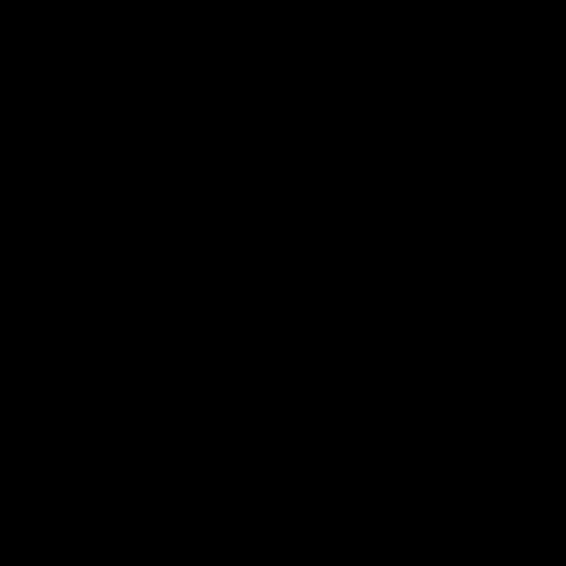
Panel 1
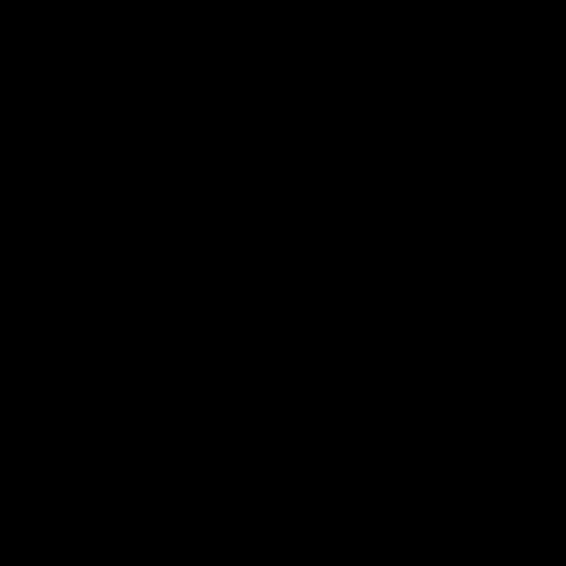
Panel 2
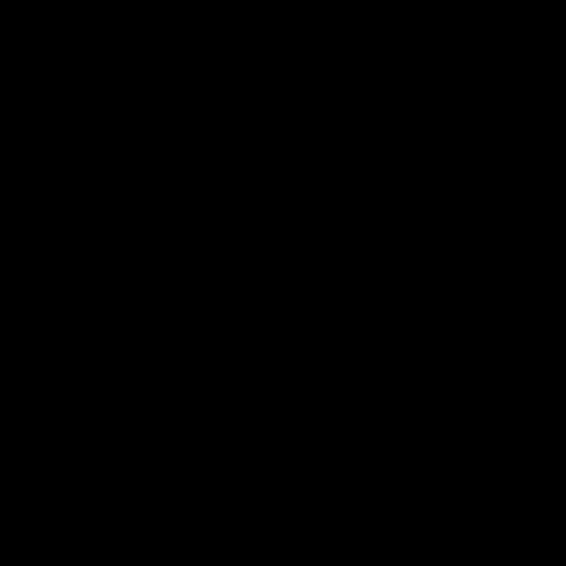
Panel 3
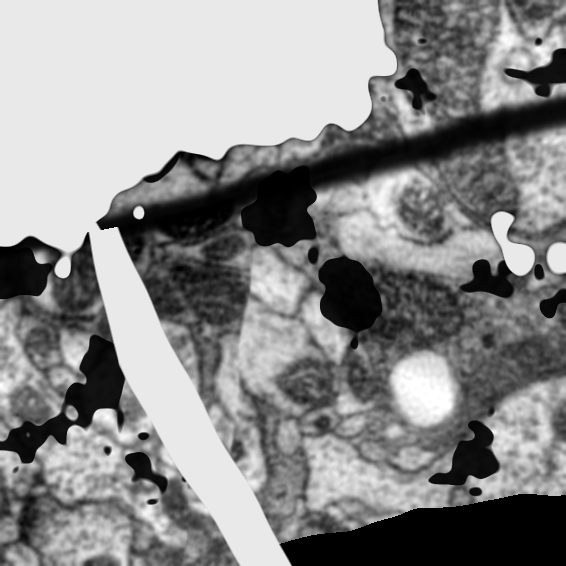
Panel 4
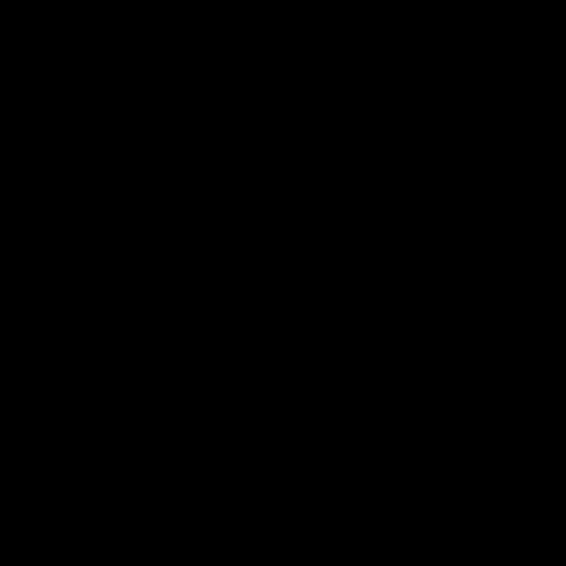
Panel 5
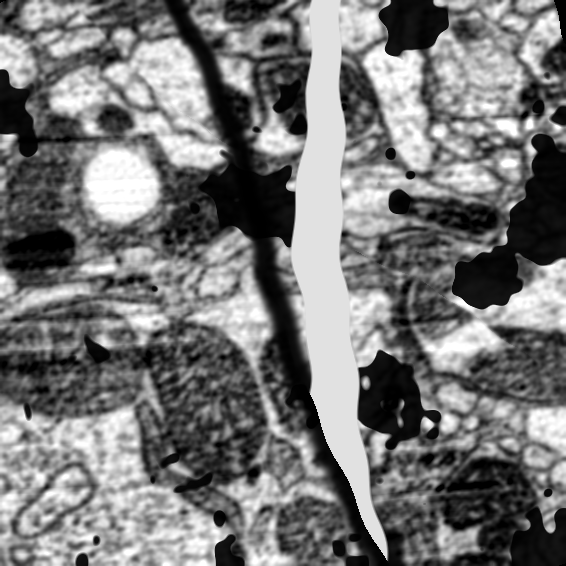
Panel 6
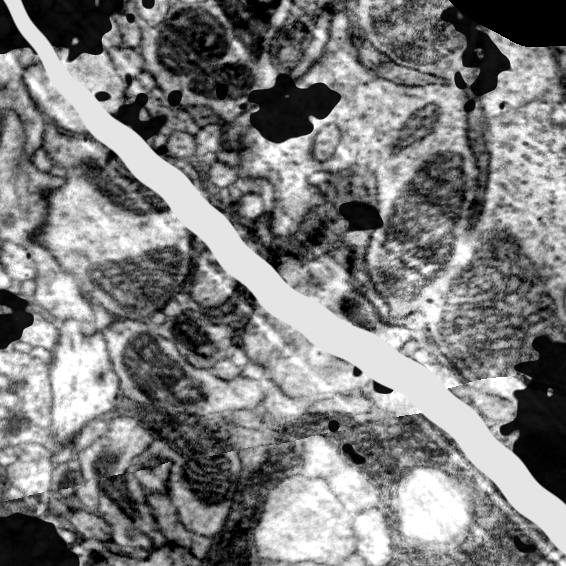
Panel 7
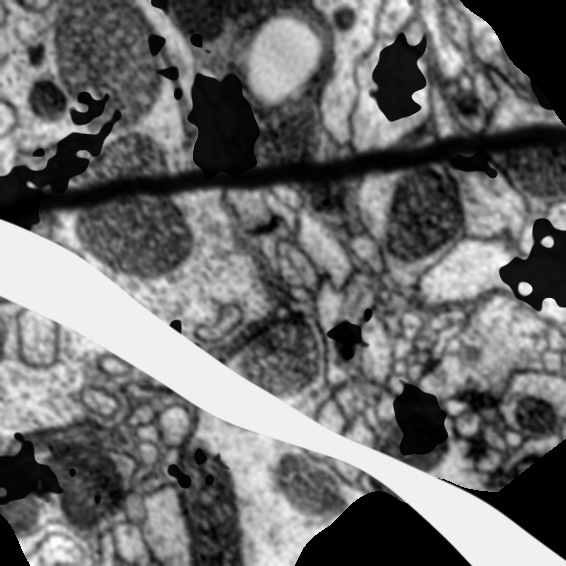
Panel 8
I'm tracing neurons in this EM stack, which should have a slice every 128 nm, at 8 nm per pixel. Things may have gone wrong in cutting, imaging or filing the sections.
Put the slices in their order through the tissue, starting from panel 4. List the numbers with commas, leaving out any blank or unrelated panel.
4, 7, 6, 8

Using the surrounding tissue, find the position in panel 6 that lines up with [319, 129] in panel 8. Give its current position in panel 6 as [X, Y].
[196, 168]

